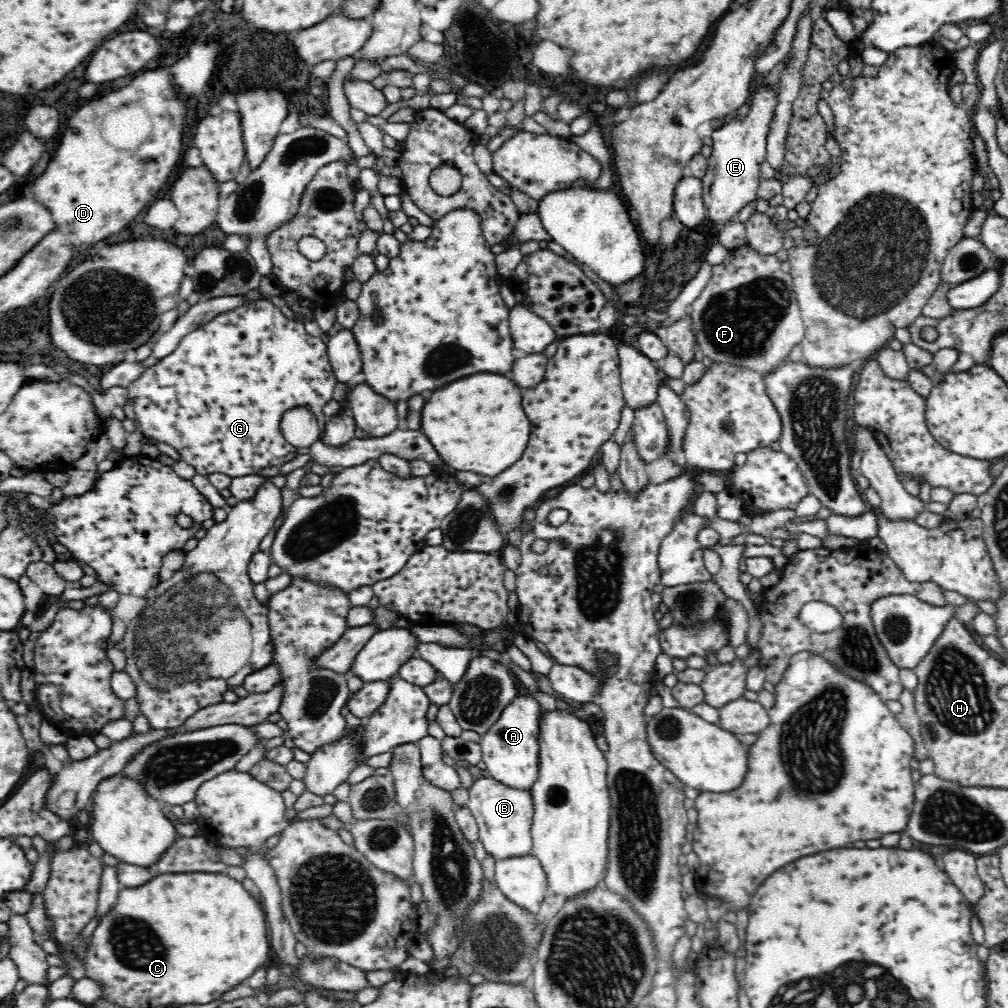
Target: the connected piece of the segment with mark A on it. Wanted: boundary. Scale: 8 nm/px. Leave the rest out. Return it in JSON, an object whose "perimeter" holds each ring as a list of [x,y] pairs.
{"perimeter":[[[520,686],[519,689],[514,702],[502,714],[500,720],[482,736],[479,743],[482,747],[482,760],[485,762],[490,776],[508,788],[528,792],[539,775],[537,736],[538,720],[540,720],[542,710],[535,699],[532,699],[529,694],[525,694]]]}

